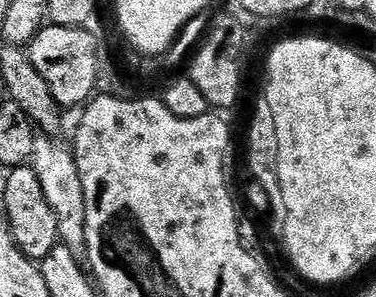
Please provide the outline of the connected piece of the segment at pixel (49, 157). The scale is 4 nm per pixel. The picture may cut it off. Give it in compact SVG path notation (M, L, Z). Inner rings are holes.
M39 134L34 143L30 165L42 184L42 191L46 196L55 216L58 219L58 229L61 244L68 247L76 259L83 260L85 249L85 194L82 191L81 175L78 173L75 154L55 136Z

